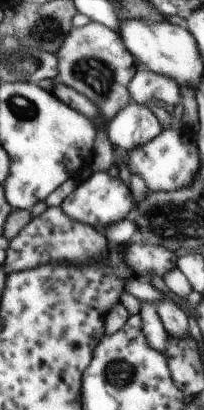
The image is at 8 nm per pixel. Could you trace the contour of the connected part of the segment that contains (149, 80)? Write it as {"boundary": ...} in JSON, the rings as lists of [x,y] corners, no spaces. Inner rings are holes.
{"boundary":[[[145,67],[137,68],[136,76],[129,84],[131,100],[146,105],[151,100],[161,100],[166,106],[175,107],[179,100],[177,82],[166,75],[152,72]]]}

